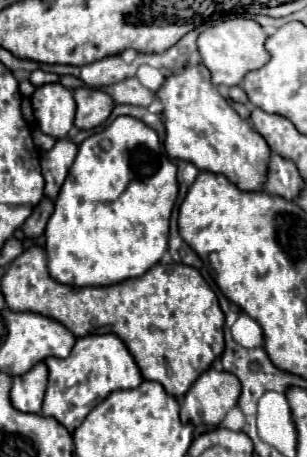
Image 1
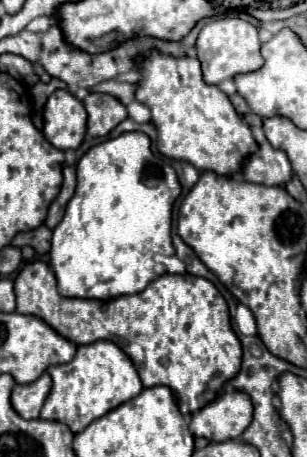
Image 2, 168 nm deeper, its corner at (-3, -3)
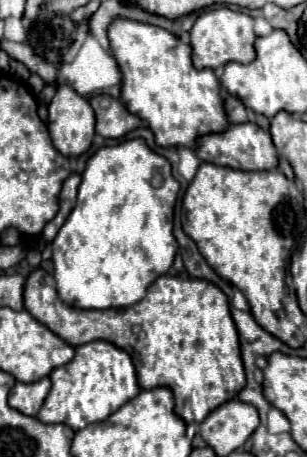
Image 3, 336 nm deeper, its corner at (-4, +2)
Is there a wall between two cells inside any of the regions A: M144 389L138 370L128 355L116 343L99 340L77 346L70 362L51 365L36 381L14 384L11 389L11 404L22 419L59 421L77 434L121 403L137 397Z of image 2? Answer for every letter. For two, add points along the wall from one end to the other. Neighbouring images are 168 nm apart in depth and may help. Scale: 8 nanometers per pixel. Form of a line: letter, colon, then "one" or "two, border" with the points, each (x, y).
A: two, border (46, 372), (49, 374), (51, 386), (39, 411), (39, 417)

